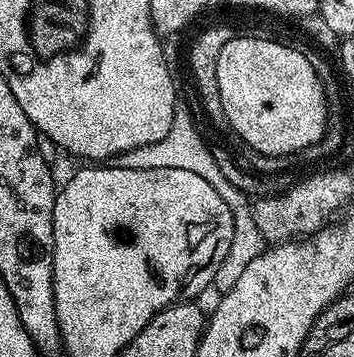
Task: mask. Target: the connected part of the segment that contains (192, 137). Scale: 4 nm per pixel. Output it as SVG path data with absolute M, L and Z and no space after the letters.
M184 108L177 109L174 124L170 124L170 132L166 132L166 136L162 136L162 140L142 148L127 150L120 155L118 162L119 165L126 168L142 168L143 170L146 168L183 168L186 172L194 172L198 176L202 176L202 180L206 180L206 184L210 184L210 188L214 188L214 192L218 192L218 196L222 196L222 200L226 200L226 204L234 216L234 236L230 244L230 252L226 252L226 260L222 260L222 264L218 264L214 283L215 289L218 288L217 291L223 292L234 288L234 283L242 276L242 272L253 263L254 256L258 256L266 249L262 232L258 232L258 224L254 224L253 203L250 198L248 202L247 196L224 175L219 160L212 155L211 148L204 143L204 138L200 135L200 130L196 127L190 111L184 110Z

